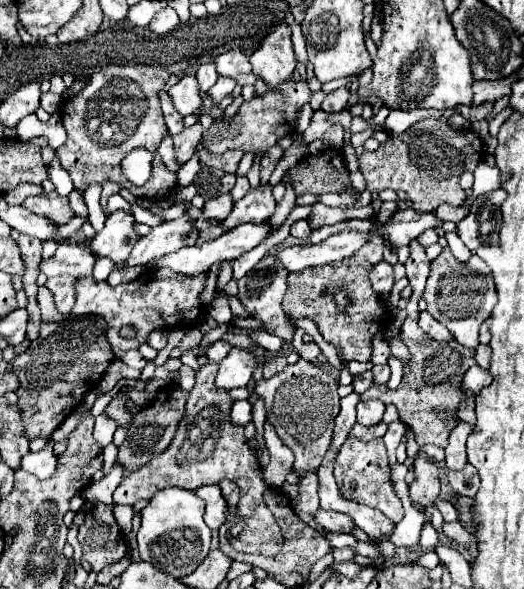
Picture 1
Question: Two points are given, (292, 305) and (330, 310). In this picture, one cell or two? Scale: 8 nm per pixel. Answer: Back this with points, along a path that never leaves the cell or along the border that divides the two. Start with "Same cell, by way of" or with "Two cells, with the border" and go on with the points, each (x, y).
Same cell, by way of (316, 310)

